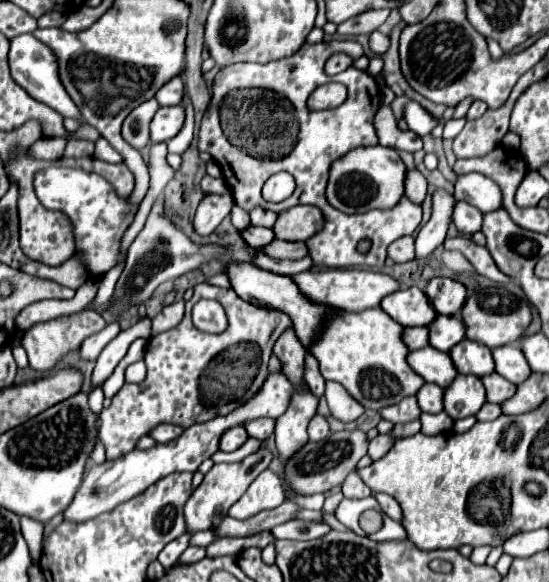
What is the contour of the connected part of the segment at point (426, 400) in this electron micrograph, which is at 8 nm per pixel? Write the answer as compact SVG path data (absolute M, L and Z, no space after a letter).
M426 383L416 399L418 399L418 405L424 413L442 413L444 411L444 389L438 387L438 385L432 385L432 383Z

